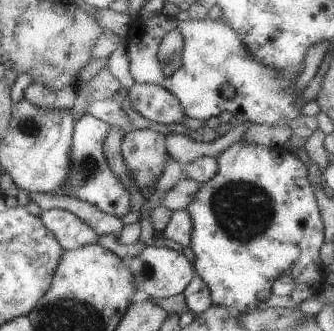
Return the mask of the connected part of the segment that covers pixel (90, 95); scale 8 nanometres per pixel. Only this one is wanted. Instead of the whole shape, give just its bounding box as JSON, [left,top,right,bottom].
[69,67,122,121]

